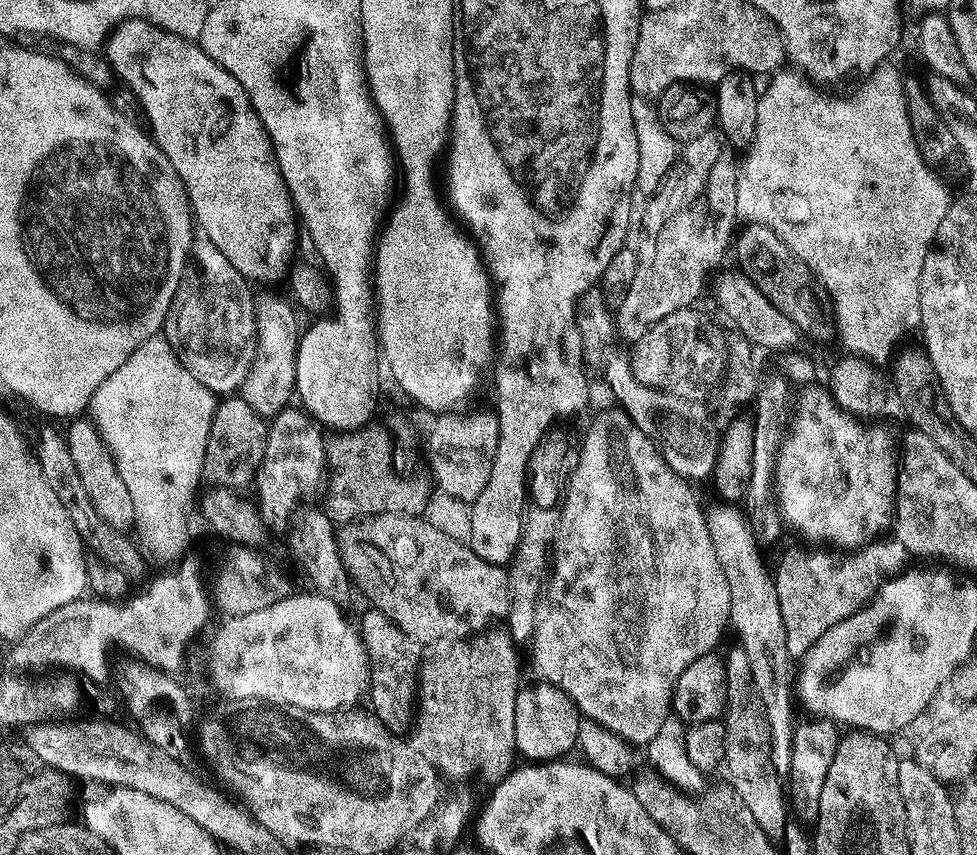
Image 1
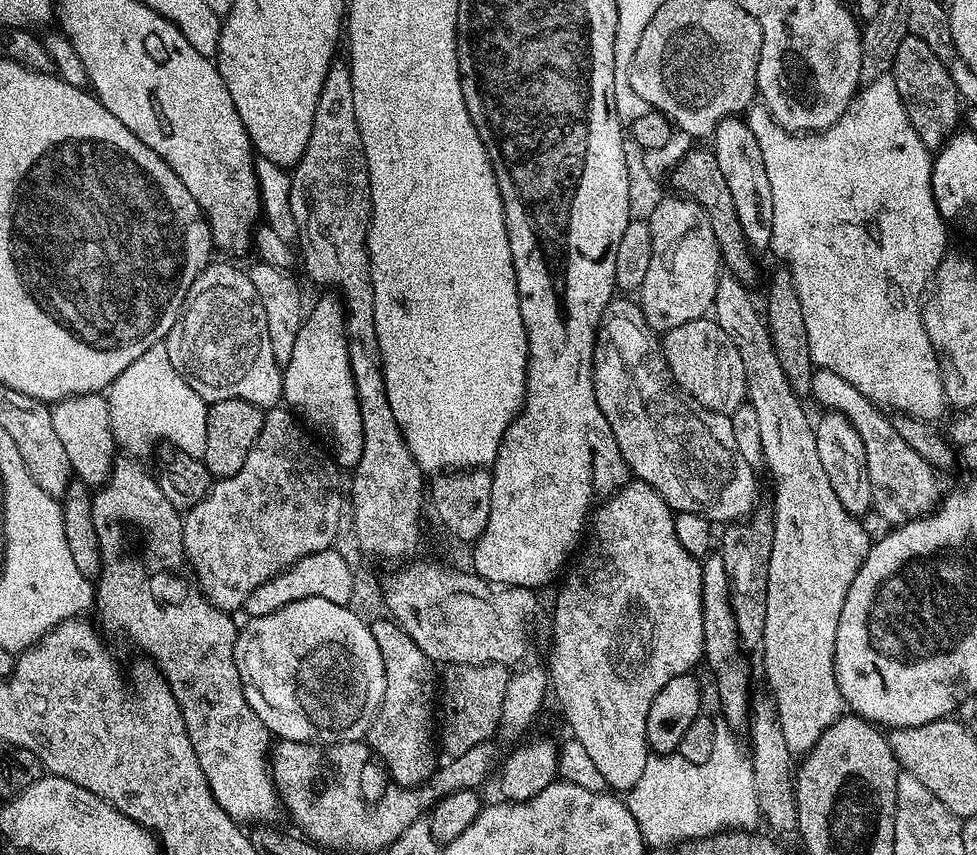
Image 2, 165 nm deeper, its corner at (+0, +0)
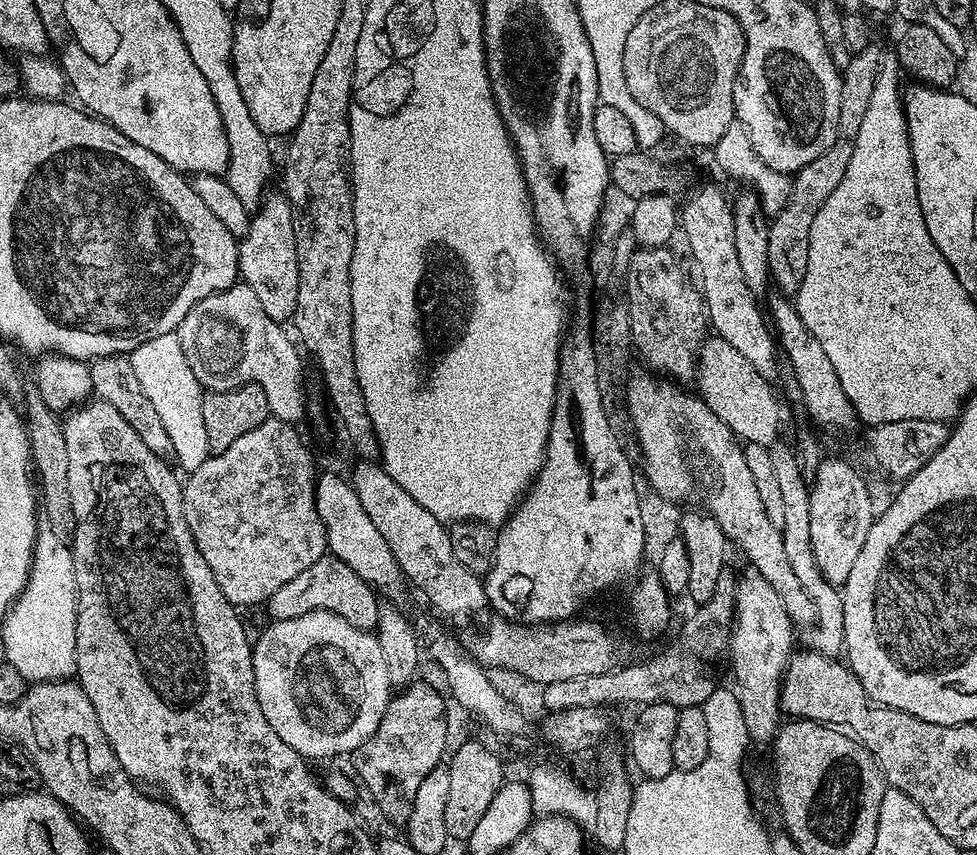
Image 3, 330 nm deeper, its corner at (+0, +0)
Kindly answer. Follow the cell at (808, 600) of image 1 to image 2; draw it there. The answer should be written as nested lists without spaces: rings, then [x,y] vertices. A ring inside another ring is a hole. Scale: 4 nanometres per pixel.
[[[723,273],[718,282],[715,302],[712,309],[717,324],[722,326],[730,340],[738,348],[743,369],[746,373],[748,402],[754,408],[759,423],[760,439],[765,467],[772,472],[774,480],[774,546],[770,550],[770,578],[766,590],[766,626],[764,627],[764,672],[776,701],[776,709],[786,737],[786,746],[793,757],[807,756],[826,734],[834,722],[845,715],[844,696],[838,690],[836,681],[836,639],[842,618],[842,602],[850,590],[850,582],[858,574],[870,547],[868,532],[842,506],[834,488],[823,469],[819,457],[817,436],[813,421],[809,420],[802,408],[801,397],[793,390],[792,384],[778,363],[777,352],[773,348],[767,323],[758,314],[756,306],[747,290],[749,288],[733,273]]]

